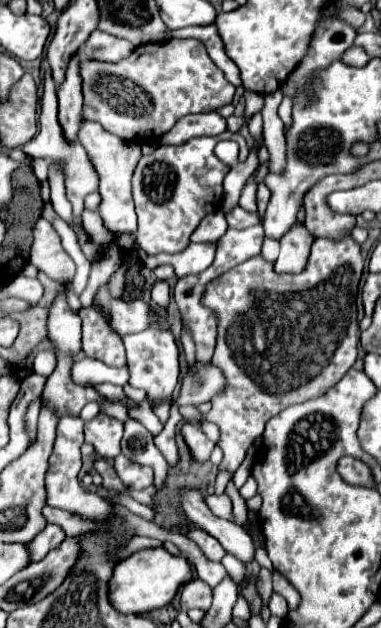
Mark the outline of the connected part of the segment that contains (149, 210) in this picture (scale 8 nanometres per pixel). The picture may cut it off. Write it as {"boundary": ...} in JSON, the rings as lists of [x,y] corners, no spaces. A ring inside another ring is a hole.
{"boundary":[[[224,132],[220,136],[200,136],[194,140],[188,140],[182,146],[158,146],[152,154],[142,156],[134,168],[132,176],[132,192],[134,192],[134,202],[136,202],[136,214],[138,214],[138,232],[136,232],[136,242],[146,254],[160,254],[160,252],[182,252],[190,244],[190,234],[198,228],[200,220],[222,208],[222,180],[228,174],[230,166],[224,164],[220,158],[214,154],[214,146],[220,140],[234,140],[240,146],[240,162],[248,158],[248,144],[240,134]]]}

